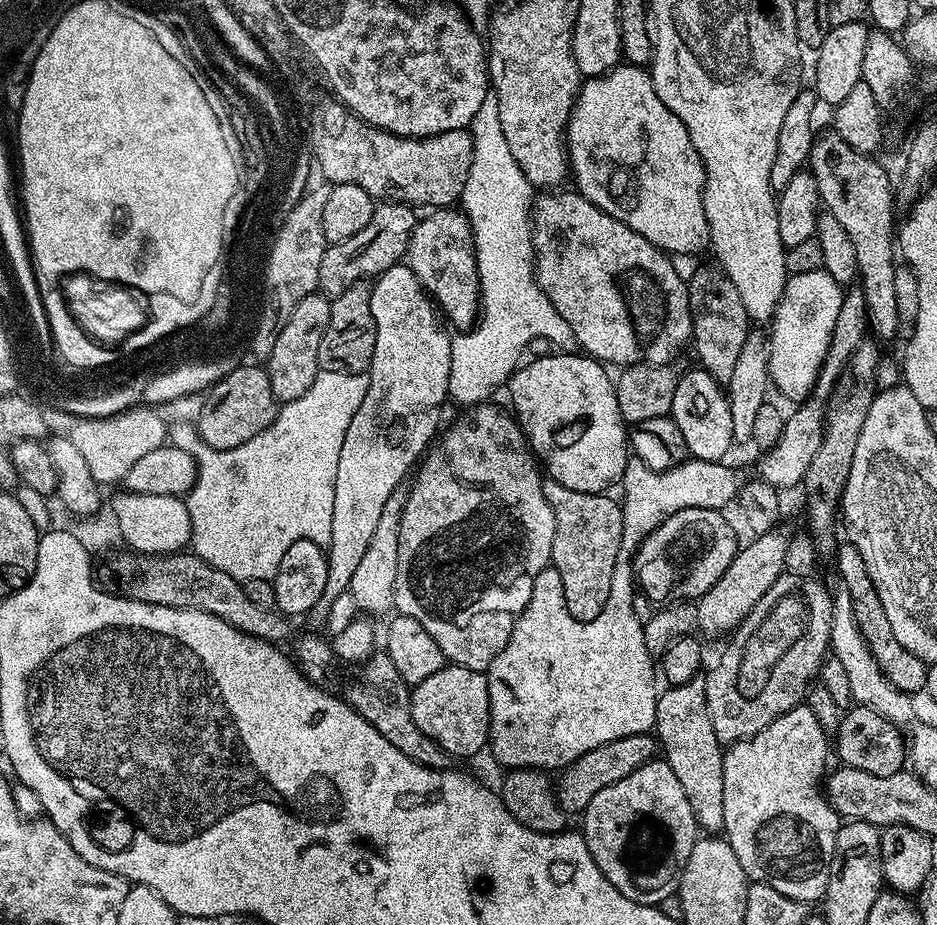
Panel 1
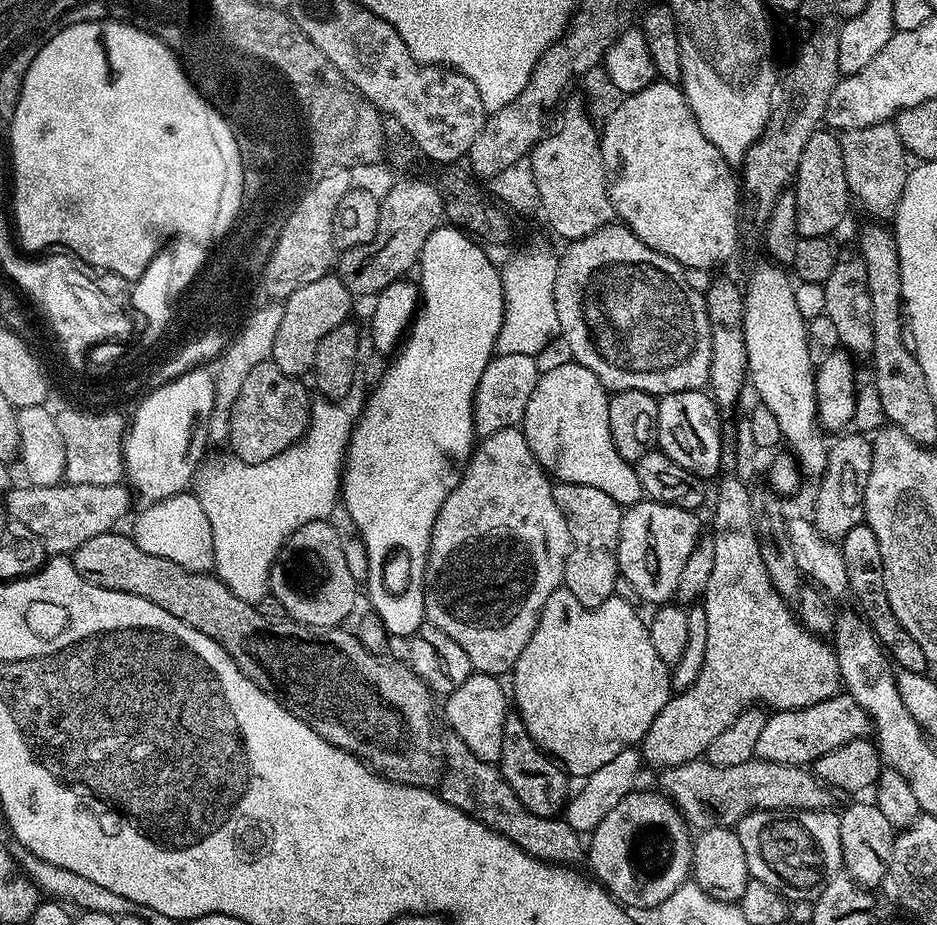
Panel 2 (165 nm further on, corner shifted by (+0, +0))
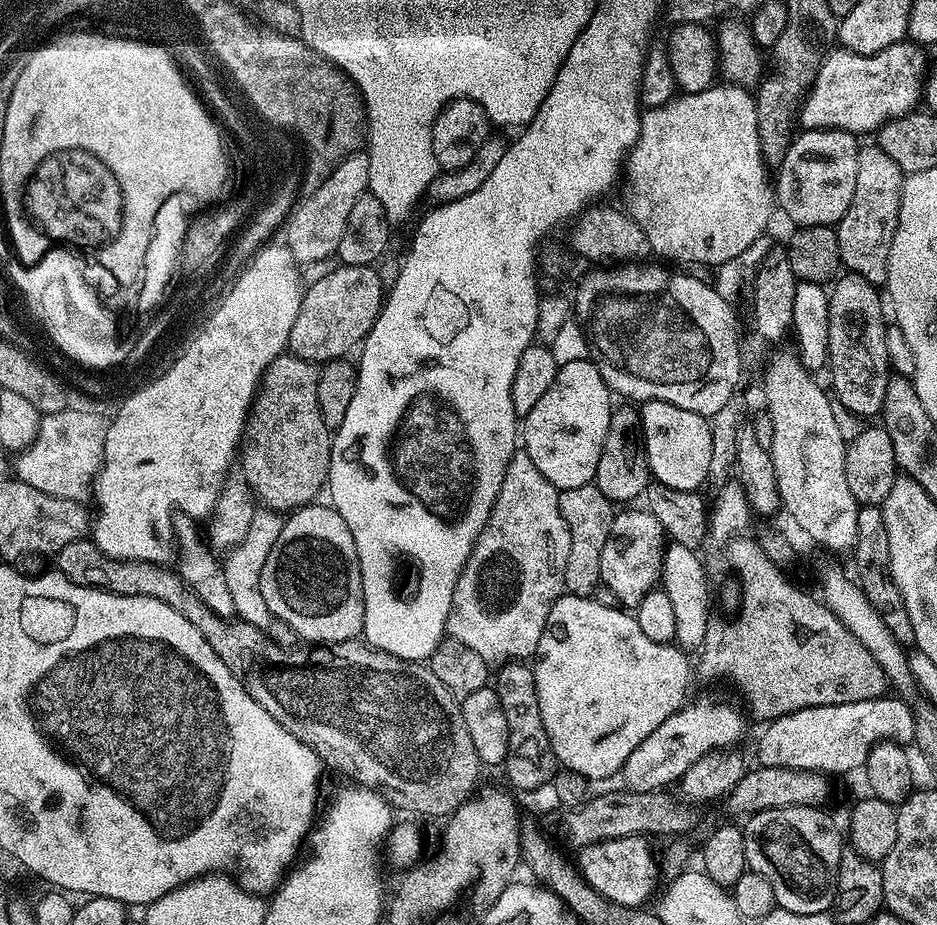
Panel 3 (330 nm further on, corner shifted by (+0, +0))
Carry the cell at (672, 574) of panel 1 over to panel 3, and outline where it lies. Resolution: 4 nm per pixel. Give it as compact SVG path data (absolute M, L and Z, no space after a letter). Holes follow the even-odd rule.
M636 506L617 511L614 522L610 526L610 538L606 538L606 546L602 546L602 566L600 582L617 596L625 609L635 610L646 598L646 594L657 587L664 561L666 537L664 528L653 512L641 510Z

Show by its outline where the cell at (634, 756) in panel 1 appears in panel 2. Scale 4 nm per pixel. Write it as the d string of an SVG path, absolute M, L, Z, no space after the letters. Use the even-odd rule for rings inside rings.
M736 475L723 476L719 477L719 480L721 479L720 489L716 492L716 509L712 512L711 537L714 542L714 571L710 573L710 582L706 582L706 590L702 597L702 607L706 614L706 662L702 662L702 670L698 670L698 678L694 678L694 686L673 694L666 702L666 706L662 706L662 710L658 710L658 718L654 718L654 722L650 722L650 730L646 730L642 741L642 760L645 765L653 764L656 770L676 768L679 764L701 759L707 753L710 742L714 742L714 738L718 738L718 734L722 734L722 730L726 730L726 726L730 726L730 722L734 722L734 718L738 718L738 714L742 714L748 708L763 706L768 710L789 712L806 706L814 706L818 702L826 702L832 696L837 695L842 688L836 649L823 635L816 635L811 630L804 628L797 613L784 601L782 594L778 594L774 582L770 580L770 574L762 562L760 539L757 538L756 528L752 524L752 494L749 485L745 481L739 480Z

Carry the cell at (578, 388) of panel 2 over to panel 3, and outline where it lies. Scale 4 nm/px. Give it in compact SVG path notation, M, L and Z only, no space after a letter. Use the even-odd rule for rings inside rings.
M591 359L559 365L557 376L546 394L522 420L523 451L528 453L530 462L538 466L542 478L546 478L558 490L593 483L598 470L598 458L602 458L602 442L606 442L606 430L610 430L613 407L613 393Z

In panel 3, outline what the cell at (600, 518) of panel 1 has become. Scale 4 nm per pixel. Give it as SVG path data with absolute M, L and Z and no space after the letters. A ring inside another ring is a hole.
M595 482L563 489L560 492L560 509L570 530L570 558L566 562L564 587L574 596L592 596L595 588L601 587L602 546L606 546L606 538L610 538L610 526L617 509L613 501L608 500L602 490L598 490Z

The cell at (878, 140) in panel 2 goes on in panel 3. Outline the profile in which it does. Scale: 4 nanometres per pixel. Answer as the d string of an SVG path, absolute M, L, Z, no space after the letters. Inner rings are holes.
M861 147L858 154L858 178L854 178L854 198L850 198L850 210L846 210L839 224L835 225L841 265L851 275L861 276L866 282L877 286L888 283L890 246L898 226L905 175L880 147Z

